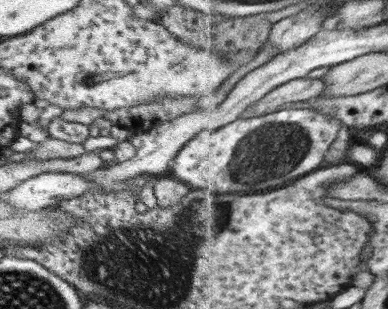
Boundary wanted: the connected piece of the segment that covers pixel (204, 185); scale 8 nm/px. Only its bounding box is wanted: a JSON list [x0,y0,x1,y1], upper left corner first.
[171,108,343,193]

